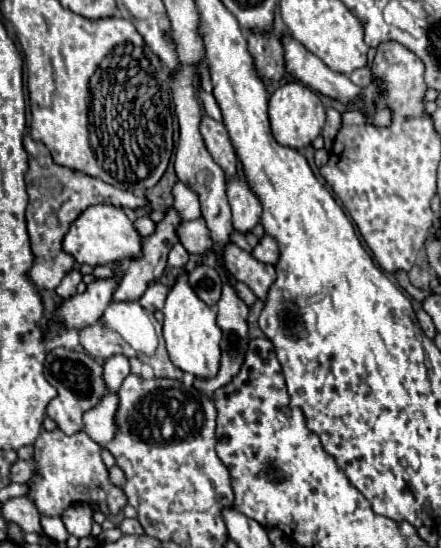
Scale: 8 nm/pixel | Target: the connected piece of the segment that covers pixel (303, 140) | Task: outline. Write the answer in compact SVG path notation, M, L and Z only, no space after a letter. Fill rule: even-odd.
M285 83L281 85L269 99L269 119L271 119L271 131L277 143L301 149L311 145L315 137L319 137L323 125L325 125L325 107L317 93L313 93L303 83Z

